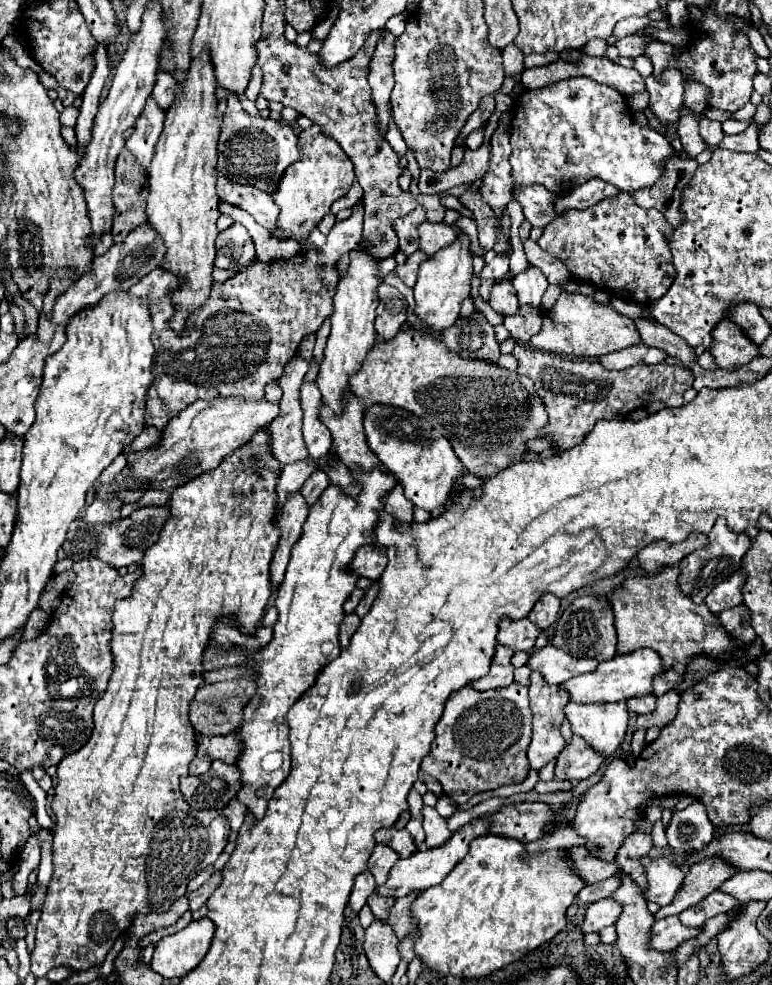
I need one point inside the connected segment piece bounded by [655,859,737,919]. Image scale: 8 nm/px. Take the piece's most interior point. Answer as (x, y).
(707, 875)

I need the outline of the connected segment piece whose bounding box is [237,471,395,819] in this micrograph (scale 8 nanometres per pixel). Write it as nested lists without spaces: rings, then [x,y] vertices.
[[[351,473],[363,487],[357,499],[347,497],[339,487],[329,485],[311,507],[303,525],[303,535],[291,551],[291,561],[279,587],[279,597],[275,601],[279,621],[273,627],[273,639],[251,657],[251,663],[259,671],[259,679],[257,695],[245,707],[245,719],[237,731],[243,739],[243,751],[237,761],[243,789],[237,793],[237,799],[245,803],[257,819],[265,815],[273,791],[289,775],[287,711],[309,687],[313,687],[317,673],[341,653],[337,633],[345,617],[343,603],[359,579],[355,573],[347,571],[347,565],[361,545],[373,543],[377,515],[383,509],[381,497],[395,485],[395,477],[391,473]]]

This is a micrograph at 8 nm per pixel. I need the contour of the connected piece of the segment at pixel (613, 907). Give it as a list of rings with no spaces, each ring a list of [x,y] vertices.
[[[601,899],[593,903],[587,913],[585,913],[585,923],[583,923],[583,933],[593,933],[601,931],[603,927],[615,925],[619,915],[623,911],[623,905],[617,903],[615,899]]]

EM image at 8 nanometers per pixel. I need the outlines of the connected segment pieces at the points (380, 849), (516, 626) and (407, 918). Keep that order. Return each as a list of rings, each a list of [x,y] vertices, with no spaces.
[[[387,845],[375,847],[373,855],[369,857],[369,869],[371,869],[377,885],[383,885],[387,881],[389,871],[397,861],[399,861],[399,855],[395,851],[391,851],[391,847],[387,847]]]
[[[503,619],[499,625],[497,641],[501,645],[509,645],[513,651],[531,651],[539,635],[541,629],[535,627],[535,623],[531,623],[529,619],[519,619],[519,621]]]
[[[413,891],[405,897],[399,897],[395,899],[395,905],[391,907],[389,911],[389,919],[387,923],[393,927],[393,931],[399,935],[399,937],[405,937],[407,933],[411,933],[411,929],[415,929],[415,921],[411,919],[411,903],[415,901],[419,893]]]

